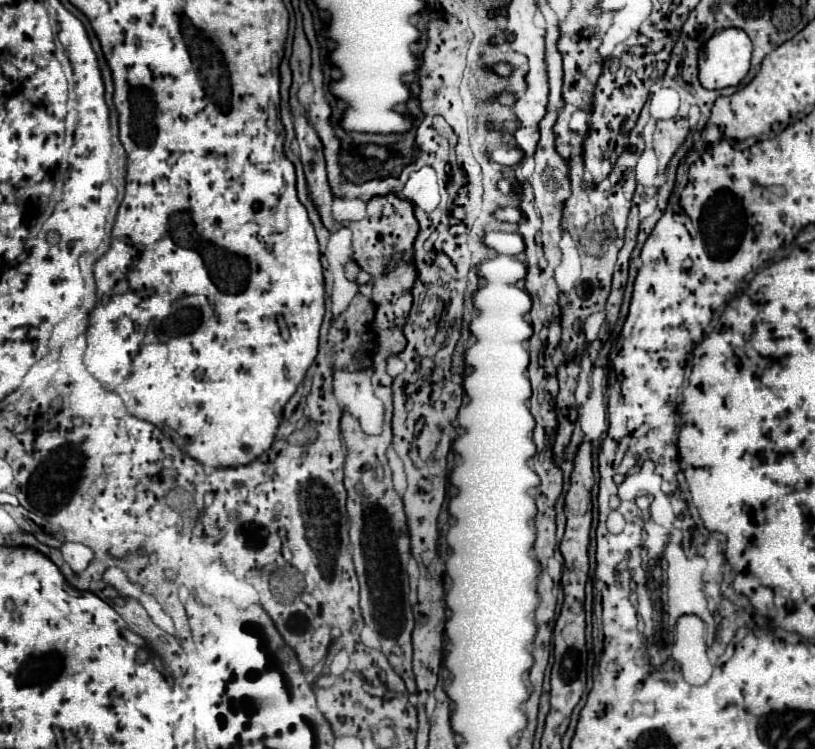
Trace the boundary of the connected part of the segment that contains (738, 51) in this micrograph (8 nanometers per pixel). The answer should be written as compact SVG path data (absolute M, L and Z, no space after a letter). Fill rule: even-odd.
M724 29L700 51L700 83L706 89L736 87L750 69L752 41L742 29Z

